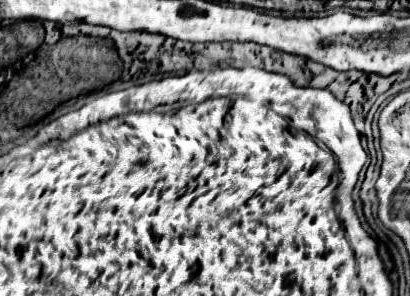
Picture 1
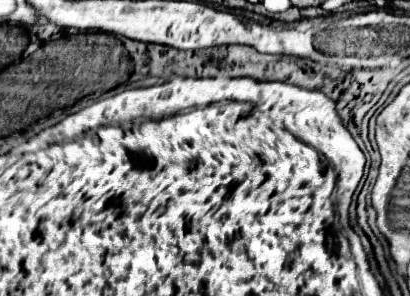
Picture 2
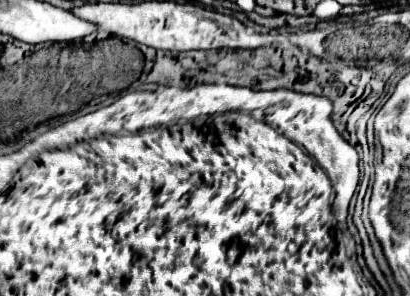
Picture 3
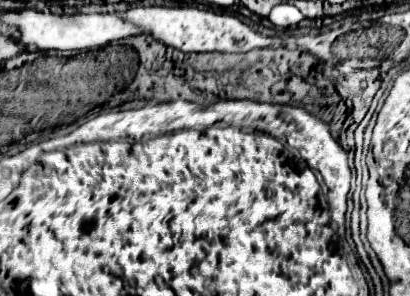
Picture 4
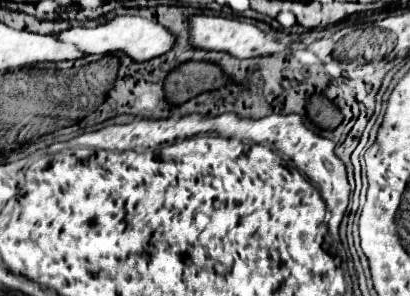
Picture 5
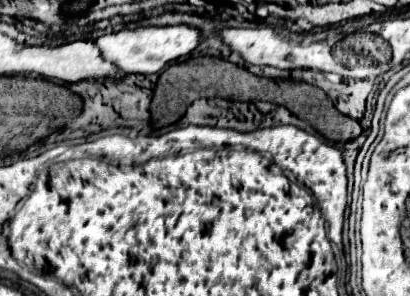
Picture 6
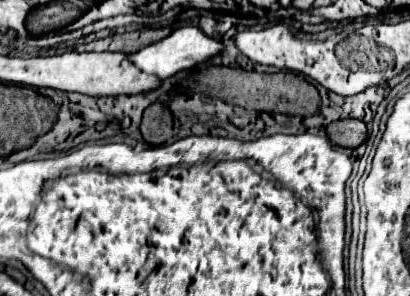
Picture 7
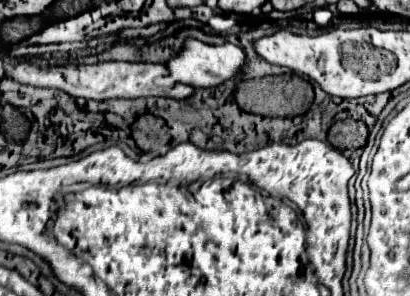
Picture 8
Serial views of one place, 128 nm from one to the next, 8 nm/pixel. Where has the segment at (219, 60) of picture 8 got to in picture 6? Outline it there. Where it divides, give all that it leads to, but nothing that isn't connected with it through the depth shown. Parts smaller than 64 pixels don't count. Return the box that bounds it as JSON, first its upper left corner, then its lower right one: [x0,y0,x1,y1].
[94,26,200,74]

